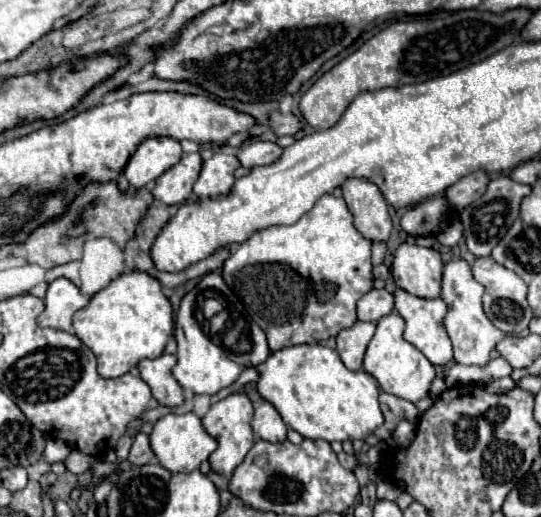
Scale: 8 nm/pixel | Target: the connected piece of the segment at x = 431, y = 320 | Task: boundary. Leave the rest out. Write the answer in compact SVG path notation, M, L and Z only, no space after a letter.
M400 288L394 292L394 298L396 298L396 304L394 304L396 312L406 320L404 340L410 342L412 346L416 346L434 366L448 364L454 356L452 356L450 338L448 338L444 324L442 324L442 318L446 314L444 300L442 298L418 298L418 296L412 296Z

